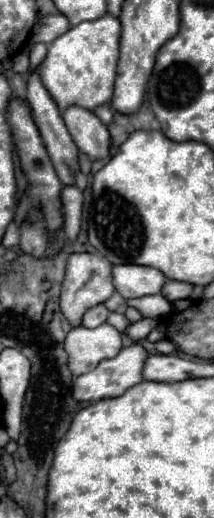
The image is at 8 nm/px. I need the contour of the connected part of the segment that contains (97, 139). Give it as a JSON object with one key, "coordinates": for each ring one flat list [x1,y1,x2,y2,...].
{"coordinates":[[70,107,62,113,62,117,78,151,84,153,90,161,106,159,110,155,108,127,102,125,94,113,82,107]]}

